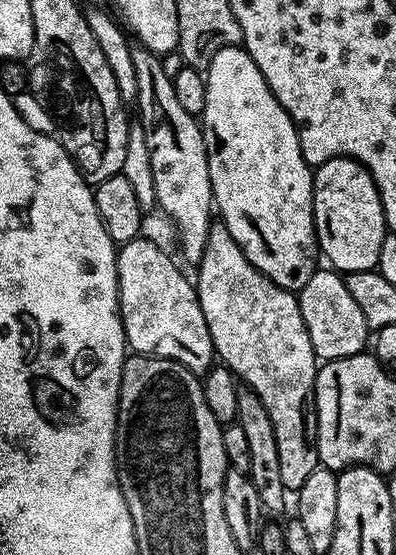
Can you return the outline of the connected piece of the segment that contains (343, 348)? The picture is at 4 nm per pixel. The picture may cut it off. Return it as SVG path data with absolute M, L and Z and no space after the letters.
M319 267L308 278L308 282L297 293L300 314L304 318L304 326L308 330L308 338L312 342L312 350L319 361L339 360L349 356L359 355L362 348L368 344L368 329L364 322L364 313L360 311L360 306L356 306L356 301L352 299L352 294L348 294L348 286L345 279L337 271L329 267Z

